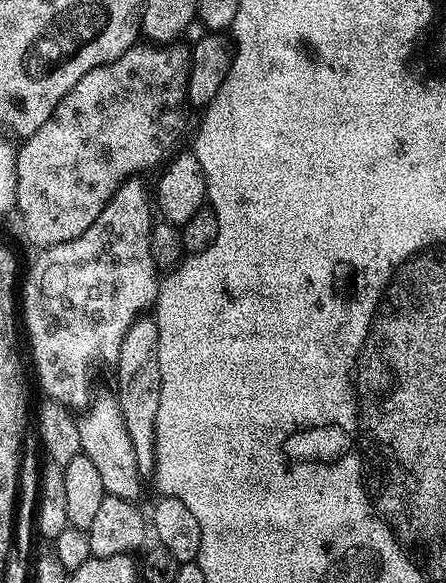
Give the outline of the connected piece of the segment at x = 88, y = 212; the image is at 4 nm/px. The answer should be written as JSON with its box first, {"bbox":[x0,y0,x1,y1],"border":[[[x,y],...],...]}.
{"bbox":[16,43,189,247],"border":[[[138,43],[123,55],[105,65],[87,71],[51,111],[47,123],[31,136],[24,138],[18,148],[16,178],[16,212],[23,233],[36,247],[58,245],[75,239],[99,219],[99,211],[115,195],[124,181],[136,178],[152,165],[166,160],[165,152],[181,133],[189,92],[189,54],[180,43]]]}

